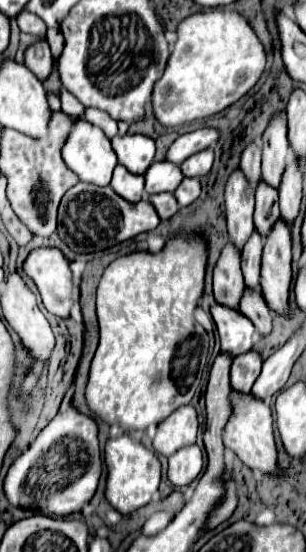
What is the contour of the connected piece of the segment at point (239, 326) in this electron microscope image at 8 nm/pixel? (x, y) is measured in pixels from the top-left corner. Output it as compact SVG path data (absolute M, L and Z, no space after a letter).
M219 305L211 307L211 315L221 337L221 353L239 357L253 349L255 327L249 325L249 319L245 319L239 311L229 311L227 307Z

